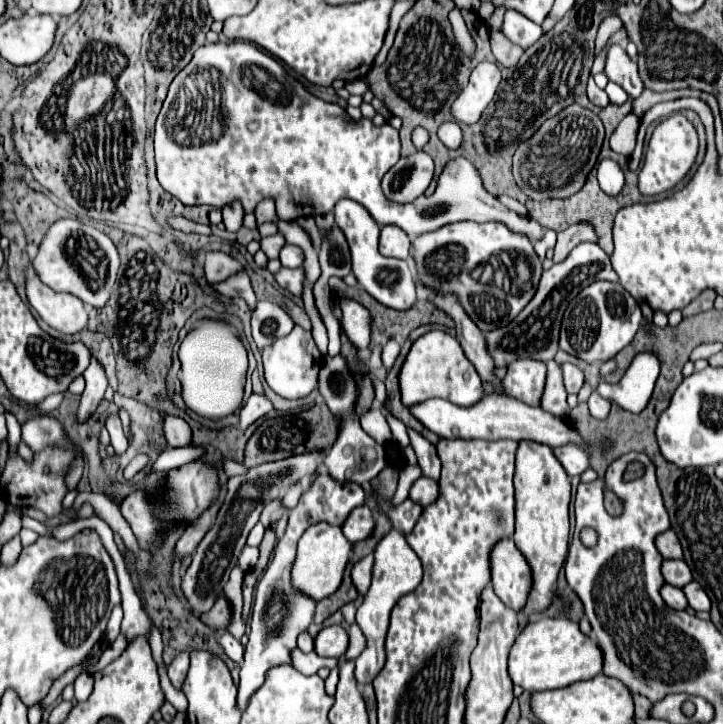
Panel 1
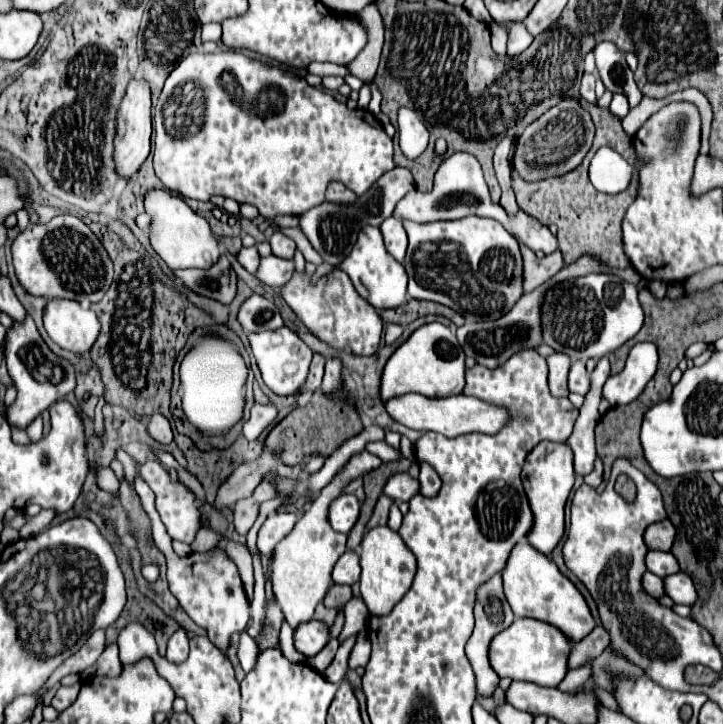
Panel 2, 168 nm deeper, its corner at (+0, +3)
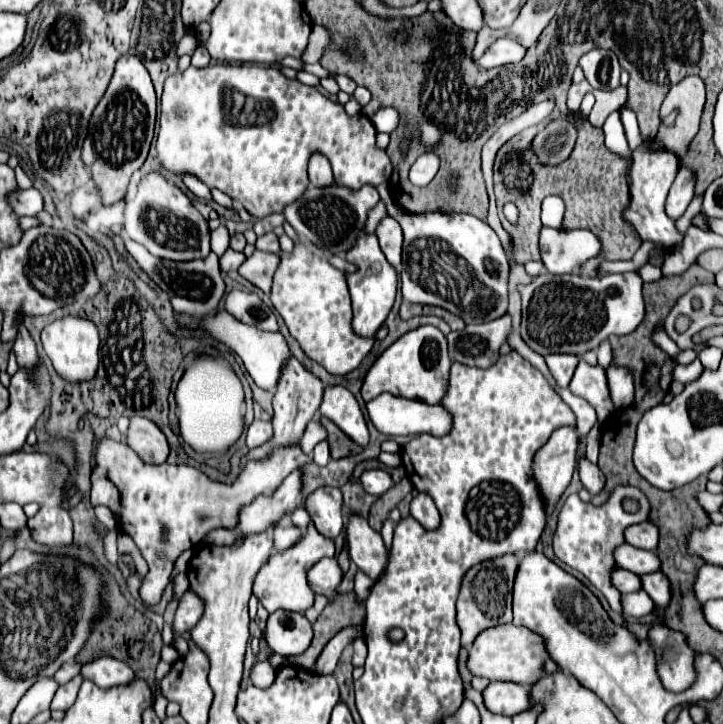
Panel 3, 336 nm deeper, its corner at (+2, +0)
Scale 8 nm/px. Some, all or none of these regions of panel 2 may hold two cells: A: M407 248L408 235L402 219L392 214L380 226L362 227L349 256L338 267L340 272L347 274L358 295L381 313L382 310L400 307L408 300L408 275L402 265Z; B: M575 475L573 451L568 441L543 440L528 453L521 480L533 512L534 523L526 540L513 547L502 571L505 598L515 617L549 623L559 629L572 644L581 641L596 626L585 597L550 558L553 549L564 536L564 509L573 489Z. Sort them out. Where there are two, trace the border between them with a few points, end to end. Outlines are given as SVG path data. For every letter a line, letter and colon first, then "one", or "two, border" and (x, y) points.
A: two, border (379, 226), (378, 228), (386, 250), (401, 262)
B: two, border (527, 539), (540, 552), (549, 556)

